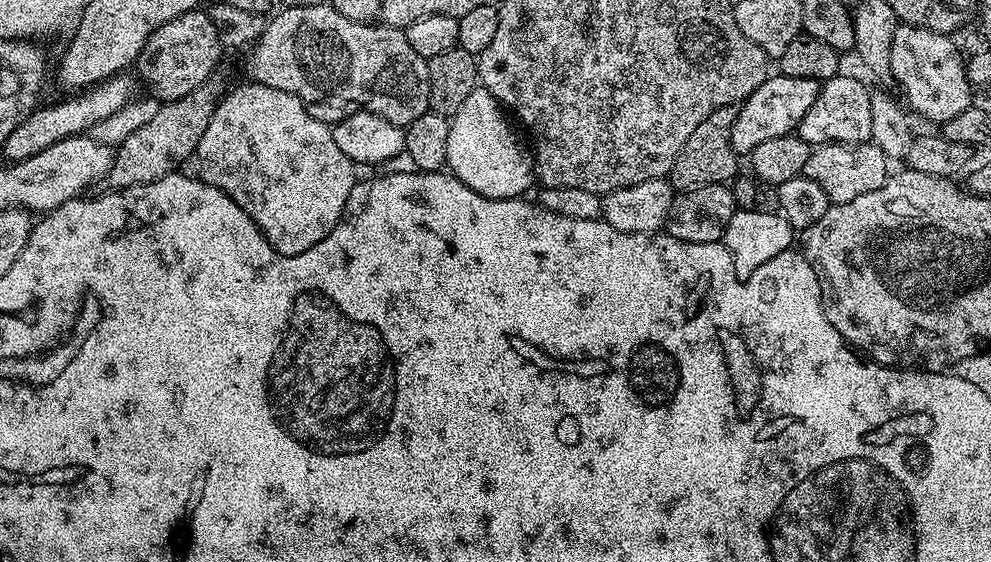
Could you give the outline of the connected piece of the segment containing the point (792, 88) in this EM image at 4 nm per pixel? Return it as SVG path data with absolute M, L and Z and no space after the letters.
M769 75L762 86L758 86L758 90L754 90L754 94L747 96L737 107L732 127L732 149L738 154L751 154L754 146L761 142L795 133L802 118L806 118L806 110L814 106L814 98L818 98L820 86L821 81L818 80Z

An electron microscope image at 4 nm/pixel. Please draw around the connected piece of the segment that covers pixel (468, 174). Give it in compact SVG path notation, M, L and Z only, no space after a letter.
M477 86L450 117L450 138L446 138L446 168L470 190L491 200L514 200L534 184L534 157L512 129L505 109L483 88Z

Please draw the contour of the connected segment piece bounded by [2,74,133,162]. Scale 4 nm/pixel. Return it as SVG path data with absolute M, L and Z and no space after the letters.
M128 74L112 76L109 80L101 80L99 84L81 91L79 94L72 94L69 100L62 100L58 104L45 103L37 107L35 112L31 112L6 138L2 145L5 161L19 162L46 150L46 146L54 146L54 142L62 142L71 136L78 136L95 129L97 124L101 124L106 118L118 114L133 99L132 80Z

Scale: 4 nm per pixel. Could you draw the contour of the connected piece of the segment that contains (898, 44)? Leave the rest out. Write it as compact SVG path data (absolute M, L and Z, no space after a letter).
M897 23L894 42L890 42L891 79L900 83L907 107L917 117L920 115L933 120L936 126L943 126L947 120L962 114L962 110L974 104L974 89L968 80L965 57L960 57L952 40L955 39L948 34L937 34L913 24Z

